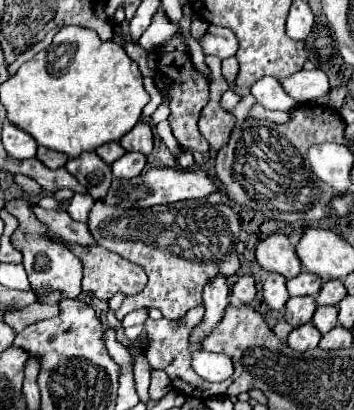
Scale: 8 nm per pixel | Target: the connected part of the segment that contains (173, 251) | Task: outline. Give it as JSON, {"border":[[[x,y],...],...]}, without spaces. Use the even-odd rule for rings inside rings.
{"border":[[[97,200],[89,212],[87,226],[99,246],[139,264],[149,278],[137,296],[127,296],[115,310],[117,320],[141,306],[153,306],[163,312],[163,318],[177,322],[189,308],[203,302],[201,292],[207,280],[217,274],[229,278],[239,270],[235,244],[241,220],[227,204],[185,200],[153,208],[121,208]]]}

